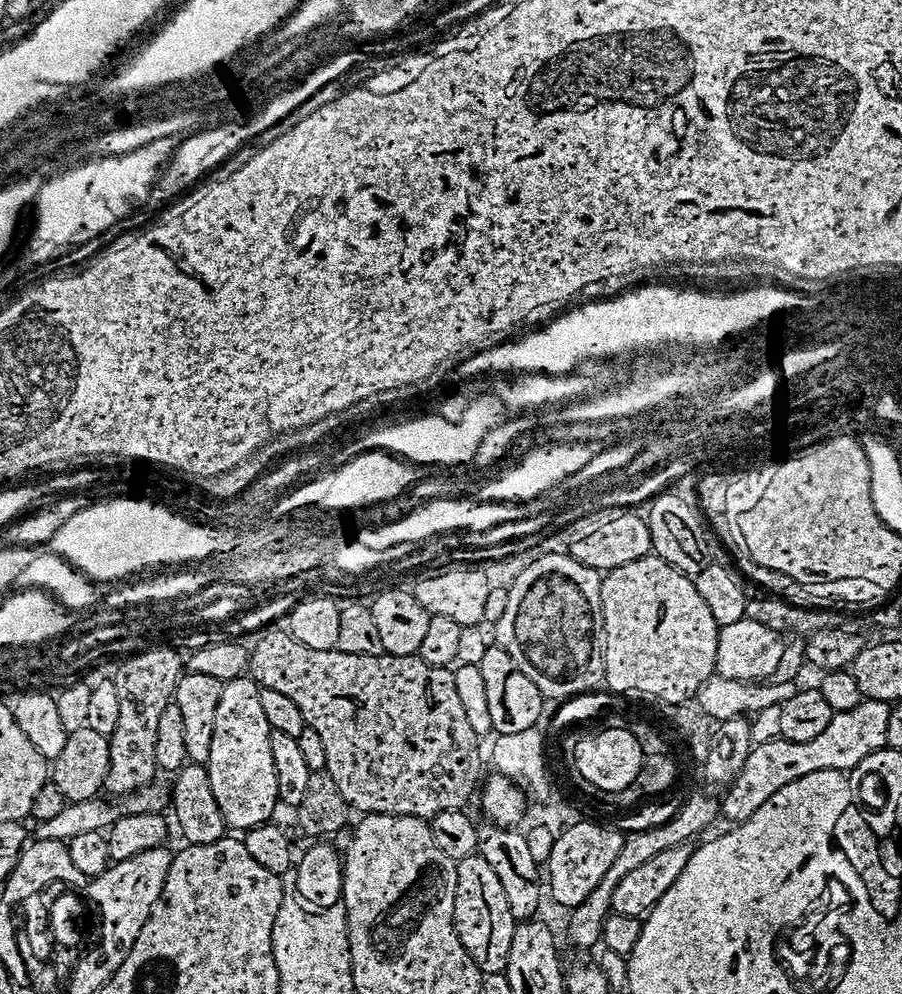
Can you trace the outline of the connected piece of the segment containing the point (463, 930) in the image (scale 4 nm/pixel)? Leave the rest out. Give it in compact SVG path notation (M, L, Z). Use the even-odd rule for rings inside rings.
M479 854L462 858L456 865L458 886L454 894L454 926L466 954L470 954L473 962L479 966L481 973L504 972L510 958L510 942L514 938L517 920L510 914L510 902L506 902L506 890L502 890L502 882L494 870L490 870L490 862Z

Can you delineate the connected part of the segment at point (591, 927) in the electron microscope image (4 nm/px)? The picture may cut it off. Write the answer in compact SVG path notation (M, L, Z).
M696 792L689 800L687 797L681 803L680 811L673 820L668 820L662 826L654 826L645 832L627 833L622 850L618 850L618 858L614 858L614 862L610 862L610 870L606 870L606 874L602 874L602 882L598 882L596 889L589 896L585 896L584 901L577 908L571 909L573 942L581 944L584 948L592 948L595 944L599 945L601 943L600 931L612 903L612 888L618 886L618 882L622 878L626 878L626 874L630 874L630 870L635 870L637 866L642 866L642 862L654 858L654 854L662 854L662 850L667 848L676 848L679 844L691 841L691 836L706 831L715 822L716 816L718 820L721 812L722 804L717 797L715 800L714 797L707 796L704 792Z

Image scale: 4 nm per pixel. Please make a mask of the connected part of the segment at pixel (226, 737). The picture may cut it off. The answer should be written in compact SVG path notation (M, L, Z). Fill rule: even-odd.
M242 675L223 683L222 694L219 695L218 709L214 716L214 730L208 747L208 758L204 762L210 778L210 788L218 808L222 812L225 825L236 832L245 832L267 823L275 804L278 804L277 776L273 766L271 747L271 728L263 713L260 686L249 675Z

